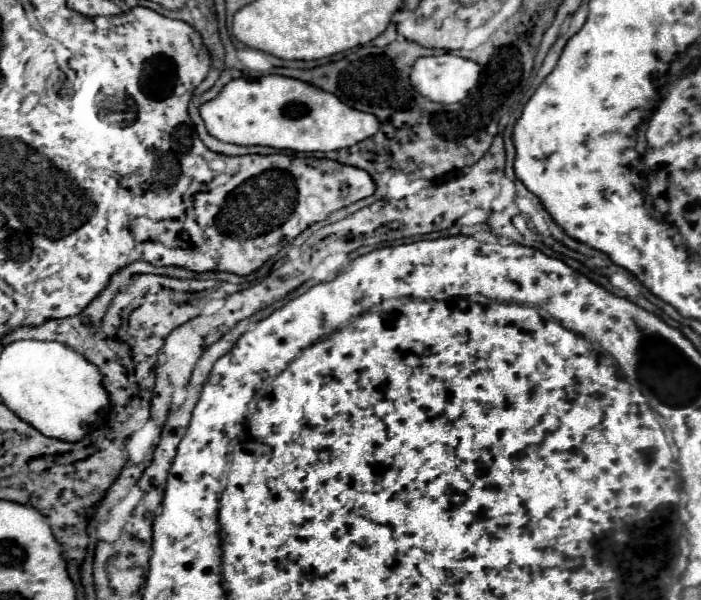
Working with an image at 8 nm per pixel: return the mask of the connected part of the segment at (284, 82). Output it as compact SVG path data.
M278 74L260 76L256 80L230 80L216 98L200 106L200 114L208 132L222 142L242 146L258 144L294 152L330 152L350 148L374 136L380 128L374 114L354 110L340 102L338 96L324 92L318 86Z

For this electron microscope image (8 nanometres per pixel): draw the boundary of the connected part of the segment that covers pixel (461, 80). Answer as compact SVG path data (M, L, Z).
M442 54L442 56L418 58L412 68L410 82L428 100L442 102L442 104L454 104L454 102L460 102L476 86L478 76L480 76L480 66L476 62L454 56L454 54Z

